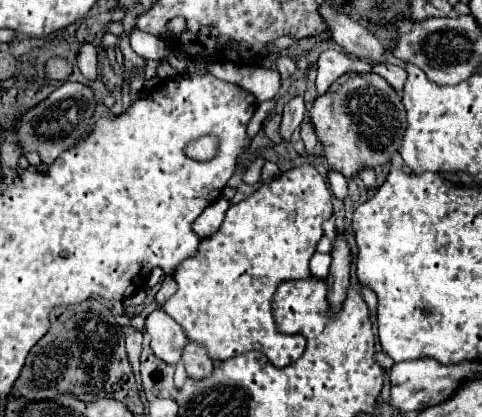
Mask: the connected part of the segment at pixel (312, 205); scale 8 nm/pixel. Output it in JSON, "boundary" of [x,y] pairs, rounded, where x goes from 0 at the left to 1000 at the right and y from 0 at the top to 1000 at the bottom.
{"boundary":[[[647,396],[602,405],[598,415],[539,444],[519,472],[477,492],[456,549],[415,583],[407,616],[382,621],[382,631],[365,640],[361,669],[369,679],[369,698],[336,731],[336,741],[382,784],[394,818],[432,842],[440,866],[469,866],[498,847],[539,842],[568,880],[610,871],[627,856],[635,815],[620,801],[585,803],[573,794],[560,722],[581,674],[647,664],[643,621],[656,607],[656,583],[672,564],[668,535],[685,525],[689,511],[689,463],[680,458],[672,424]]]}

